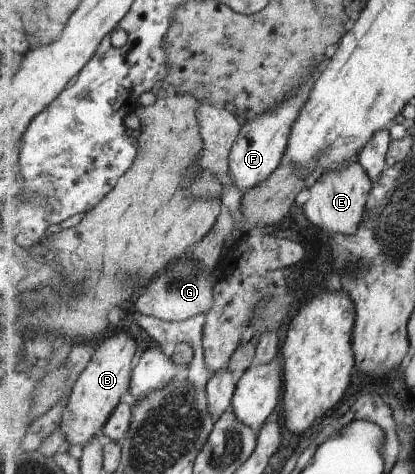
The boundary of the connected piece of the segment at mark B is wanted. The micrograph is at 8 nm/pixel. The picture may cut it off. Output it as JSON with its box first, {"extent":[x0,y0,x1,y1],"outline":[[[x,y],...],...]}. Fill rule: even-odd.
{"extent":[52,333,138,453],"outline":[[[117,333],[99,343],[99,348],[93,353],[72,388],[64,418],[58,421],[59,426],[52,433],[52,435],[62,435],[69,450],[80,453],[80,450],[85,448],[97,434],[103,432],[119,404],[125,398],[129,398],[136,351],[138,351],[138,343],[128,333]]]}

